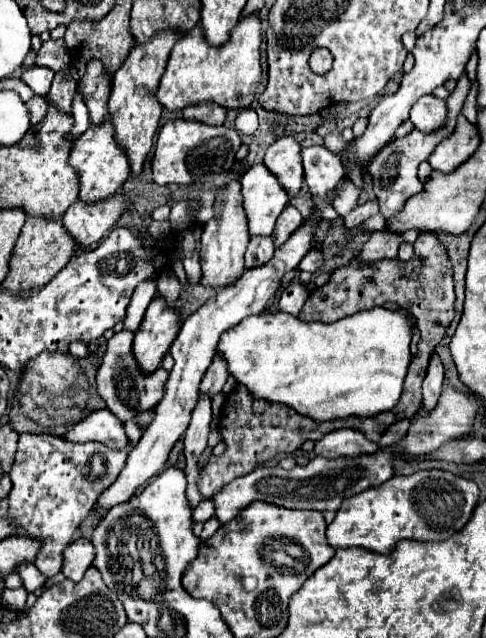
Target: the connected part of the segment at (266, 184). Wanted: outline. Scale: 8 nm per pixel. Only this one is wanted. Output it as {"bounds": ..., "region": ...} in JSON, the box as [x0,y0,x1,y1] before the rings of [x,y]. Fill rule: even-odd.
{"bounds":[240,164,288,236],"region":[[[264,164],[250,166],[240,182],[250,234],[270,236],[276,218],[288,206],[288,190]]]}

